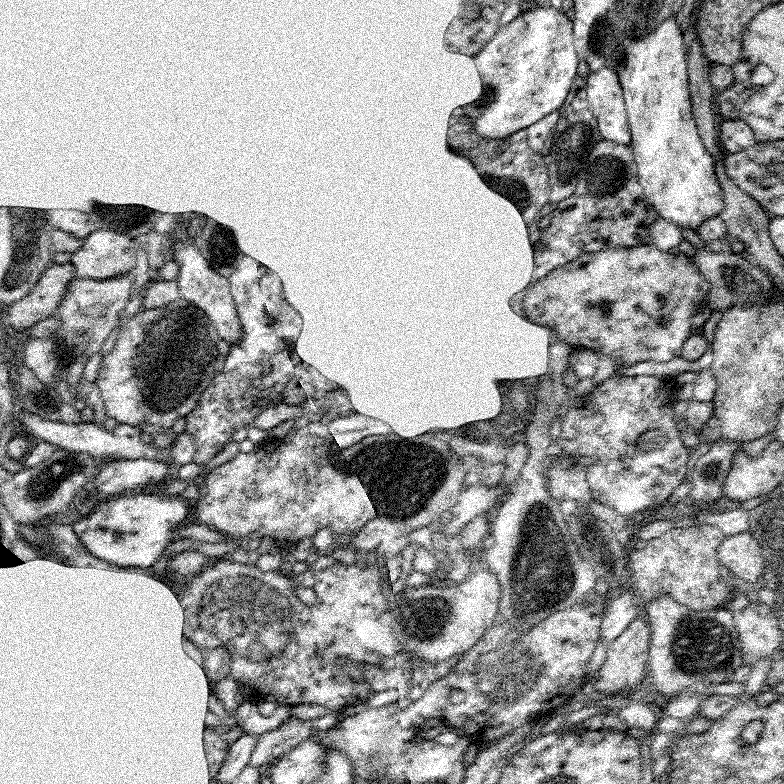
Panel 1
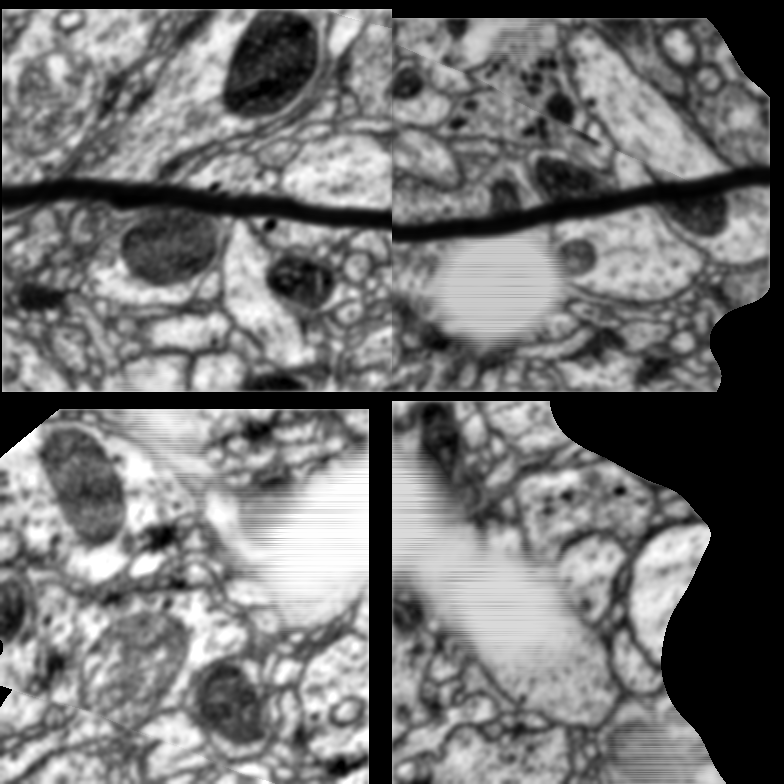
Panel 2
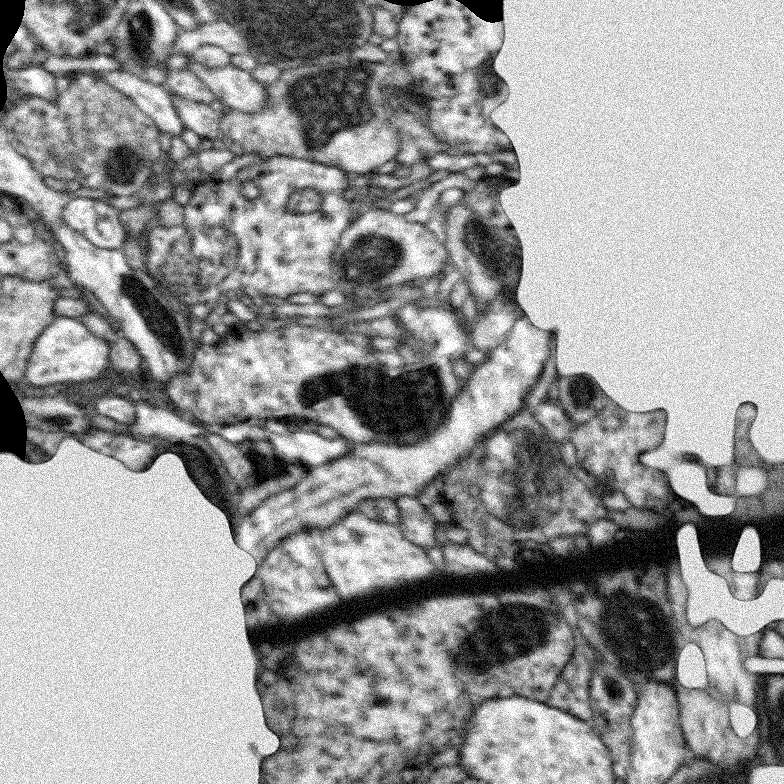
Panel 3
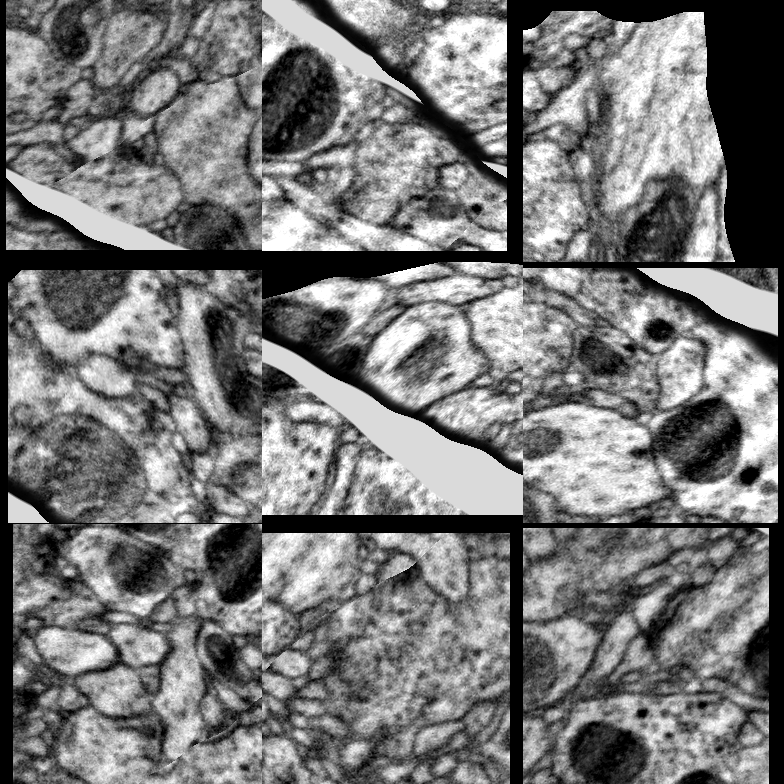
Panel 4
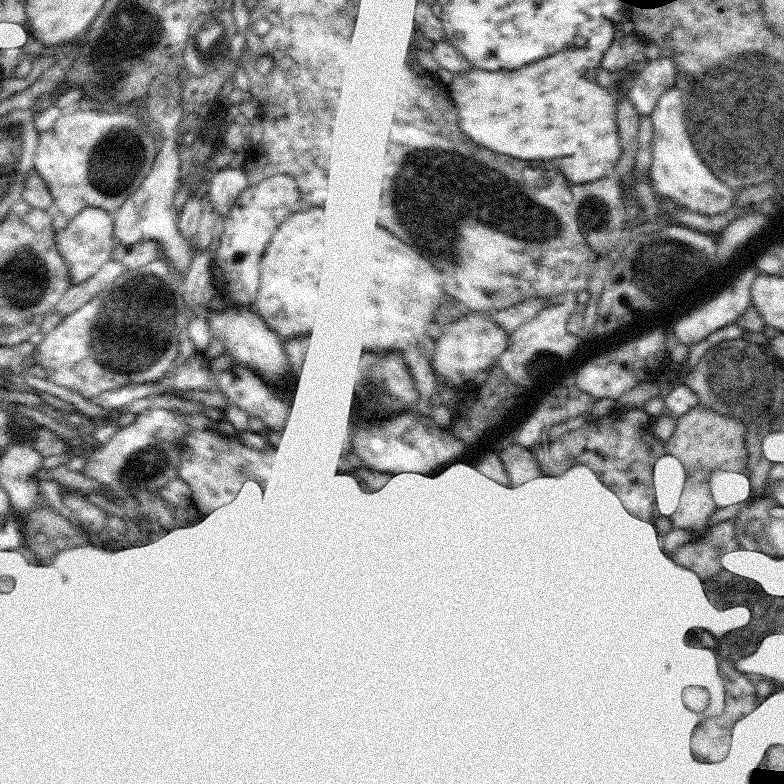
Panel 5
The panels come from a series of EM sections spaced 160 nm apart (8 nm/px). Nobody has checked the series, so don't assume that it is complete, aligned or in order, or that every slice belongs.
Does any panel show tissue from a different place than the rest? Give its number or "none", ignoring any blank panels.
none

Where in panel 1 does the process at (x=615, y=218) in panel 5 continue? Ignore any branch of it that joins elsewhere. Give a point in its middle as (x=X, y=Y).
(x=540, y=137)

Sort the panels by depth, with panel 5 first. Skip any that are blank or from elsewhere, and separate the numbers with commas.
5, 3, 1, 2, 4

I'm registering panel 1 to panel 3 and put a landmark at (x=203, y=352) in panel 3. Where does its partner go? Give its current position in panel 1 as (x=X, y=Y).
(x=242, y=517)

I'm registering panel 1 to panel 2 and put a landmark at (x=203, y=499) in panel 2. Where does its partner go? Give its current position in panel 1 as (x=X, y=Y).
(x=661, y=722)

